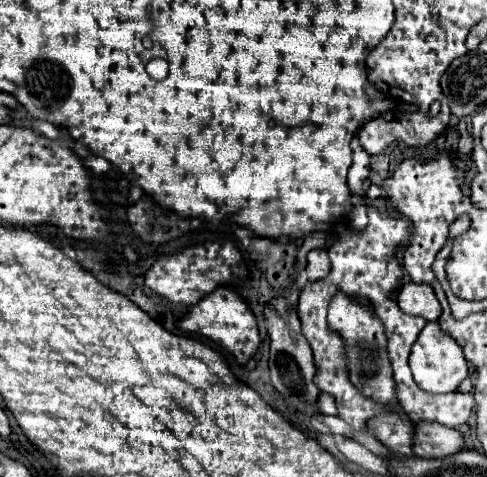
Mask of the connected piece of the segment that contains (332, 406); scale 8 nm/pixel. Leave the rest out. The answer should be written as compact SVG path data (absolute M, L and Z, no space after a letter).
M321 392L317 400L317 406L325 415L337 415L337 406L335 400L331 395L327 393Z

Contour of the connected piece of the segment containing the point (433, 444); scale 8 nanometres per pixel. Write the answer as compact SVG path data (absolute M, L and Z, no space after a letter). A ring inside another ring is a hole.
M417 422L413 452L419 458L445 458L463 452L465 448L465 436L459 430L431 422Z

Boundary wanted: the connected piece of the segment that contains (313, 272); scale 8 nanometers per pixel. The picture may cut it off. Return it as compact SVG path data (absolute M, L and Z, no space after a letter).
M325 248L309 252L305 272L307 272L309 280L321 280L321 278L325 278L329 274L329 256L327 256Z

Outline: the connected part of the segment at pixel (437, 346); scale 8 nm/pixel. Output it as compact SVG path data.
M427 322L427 326L421 330L417 342L411 348L409 366L419 388L433 392L433 394L455 392L459 384L469 376L469 366L467 366L461 346L447 332L441 332L437 322Z

